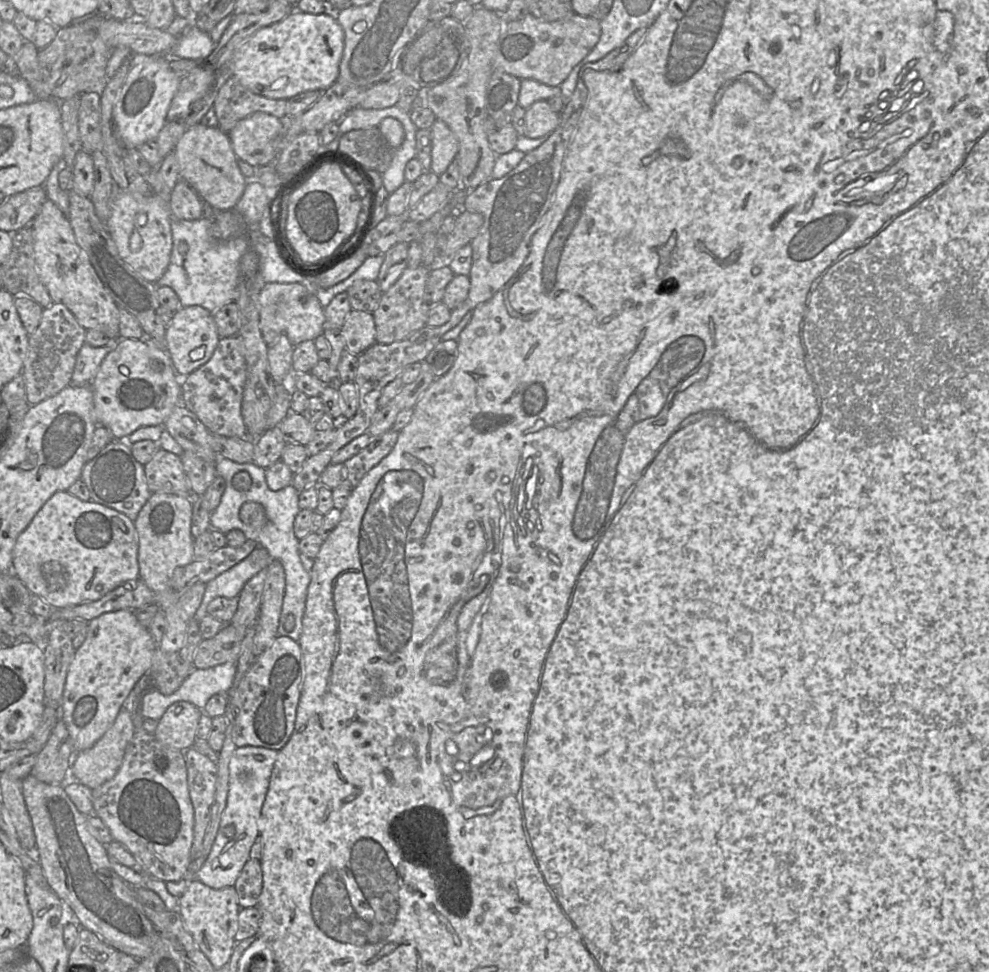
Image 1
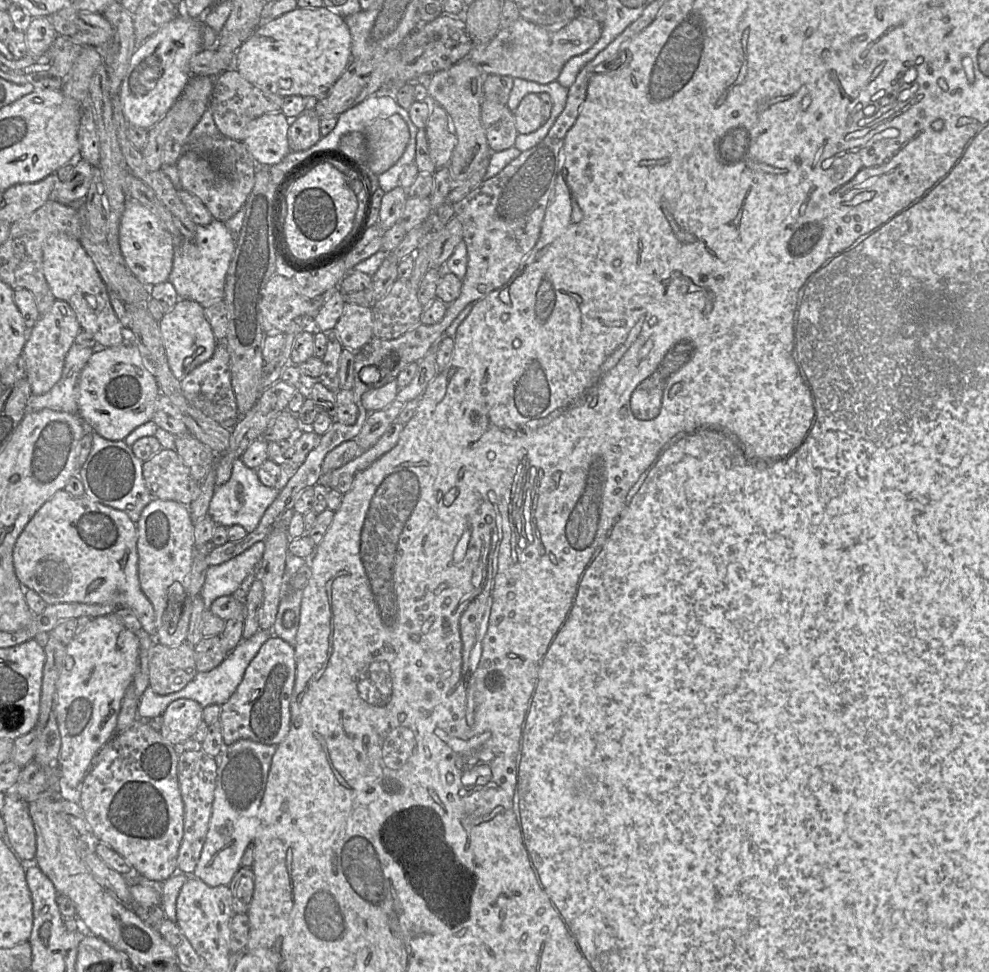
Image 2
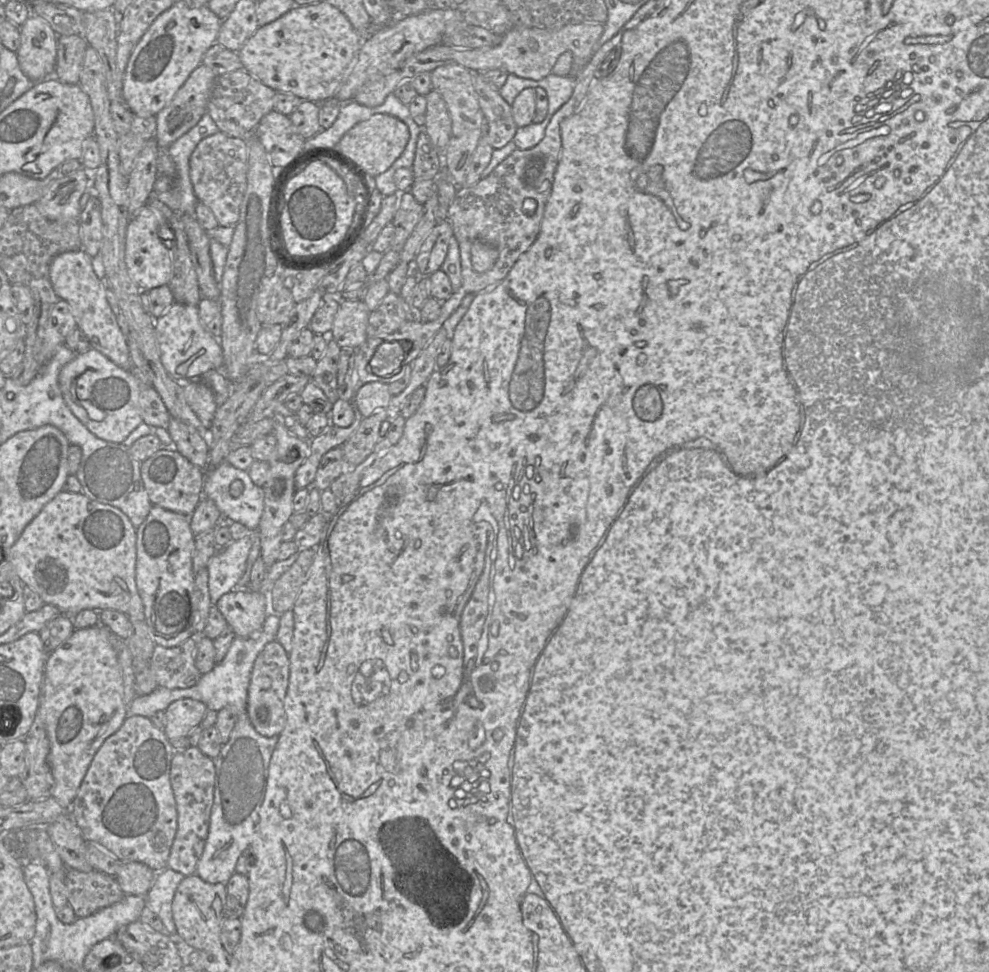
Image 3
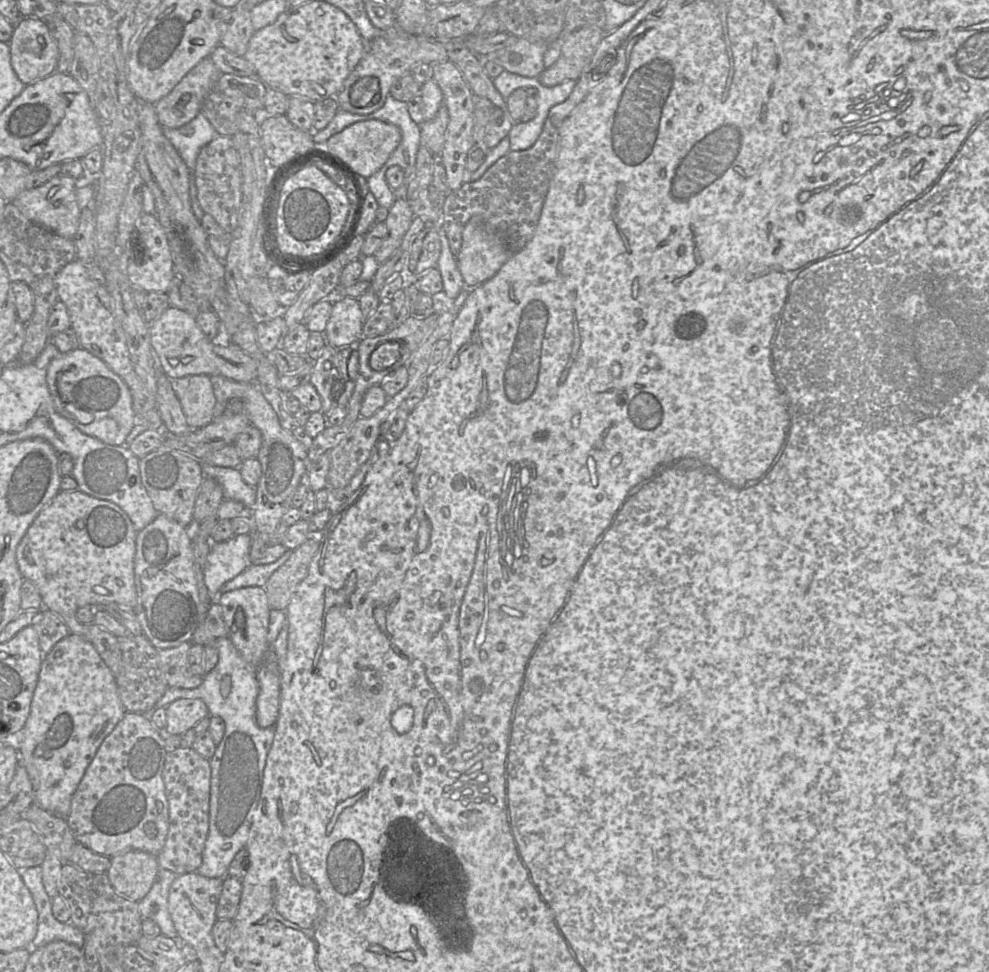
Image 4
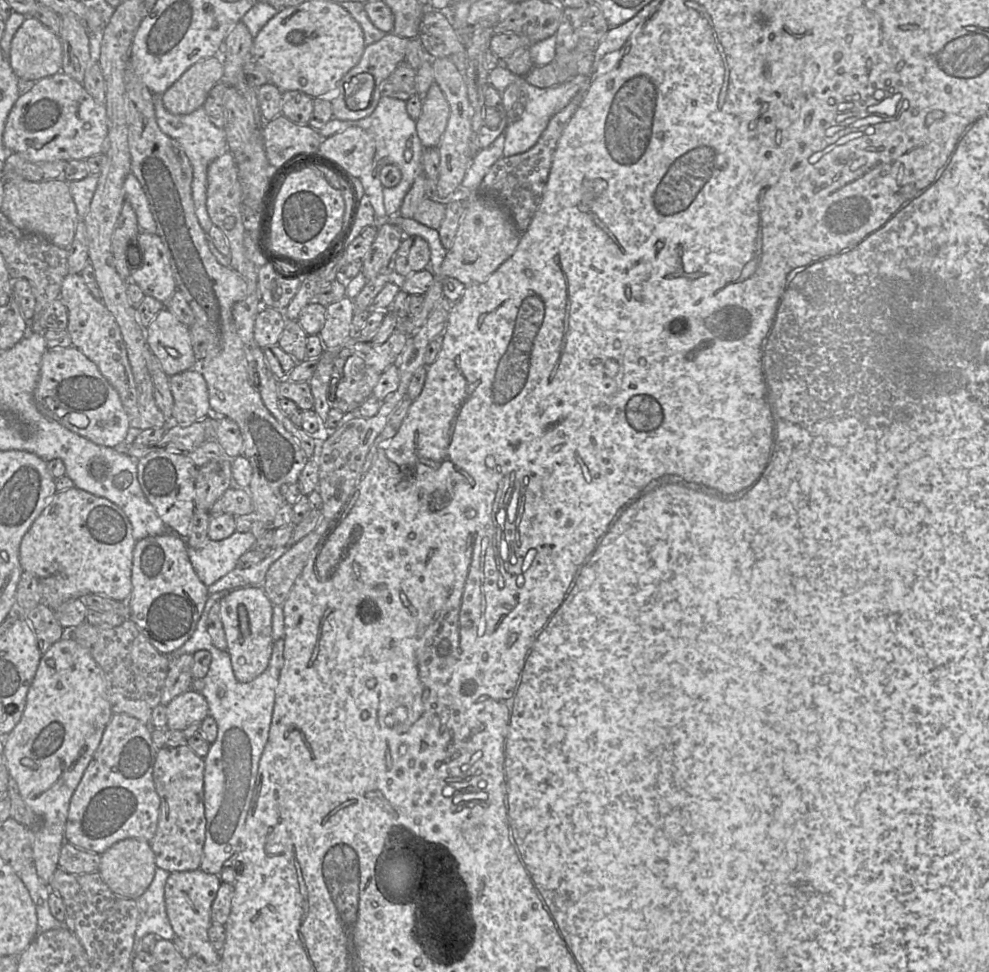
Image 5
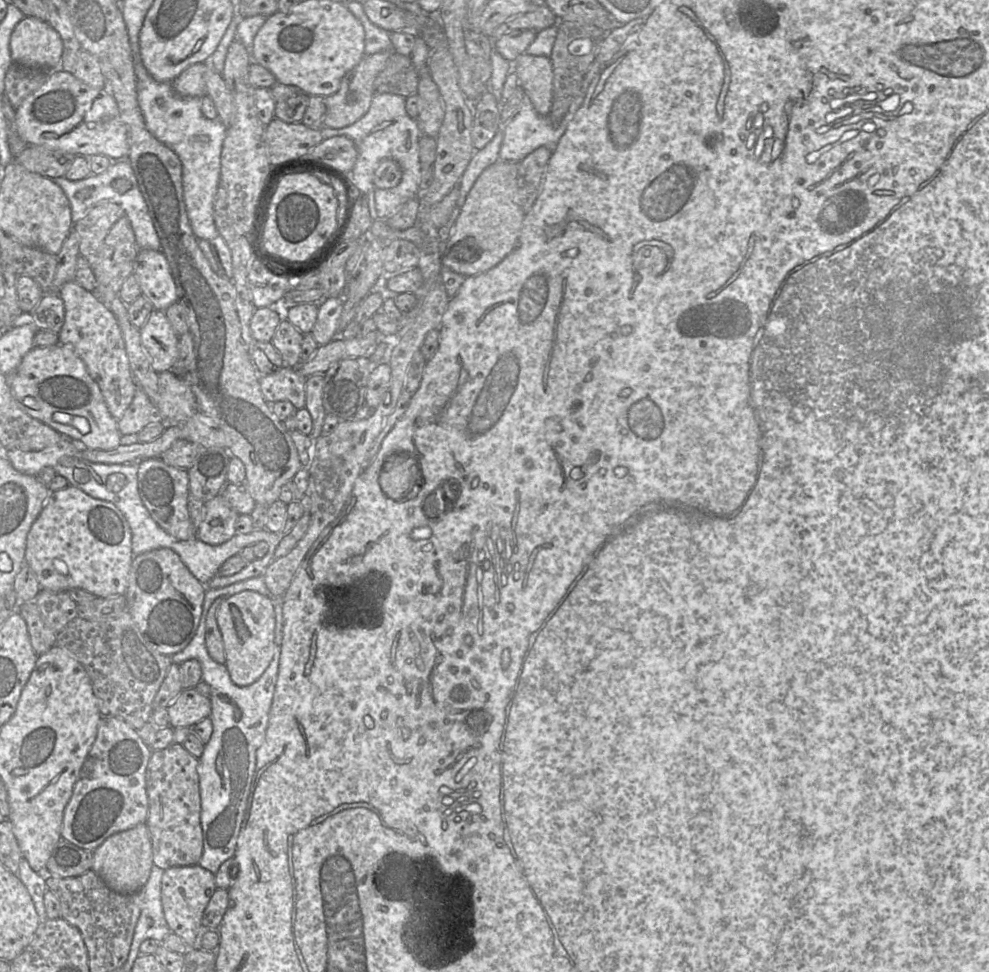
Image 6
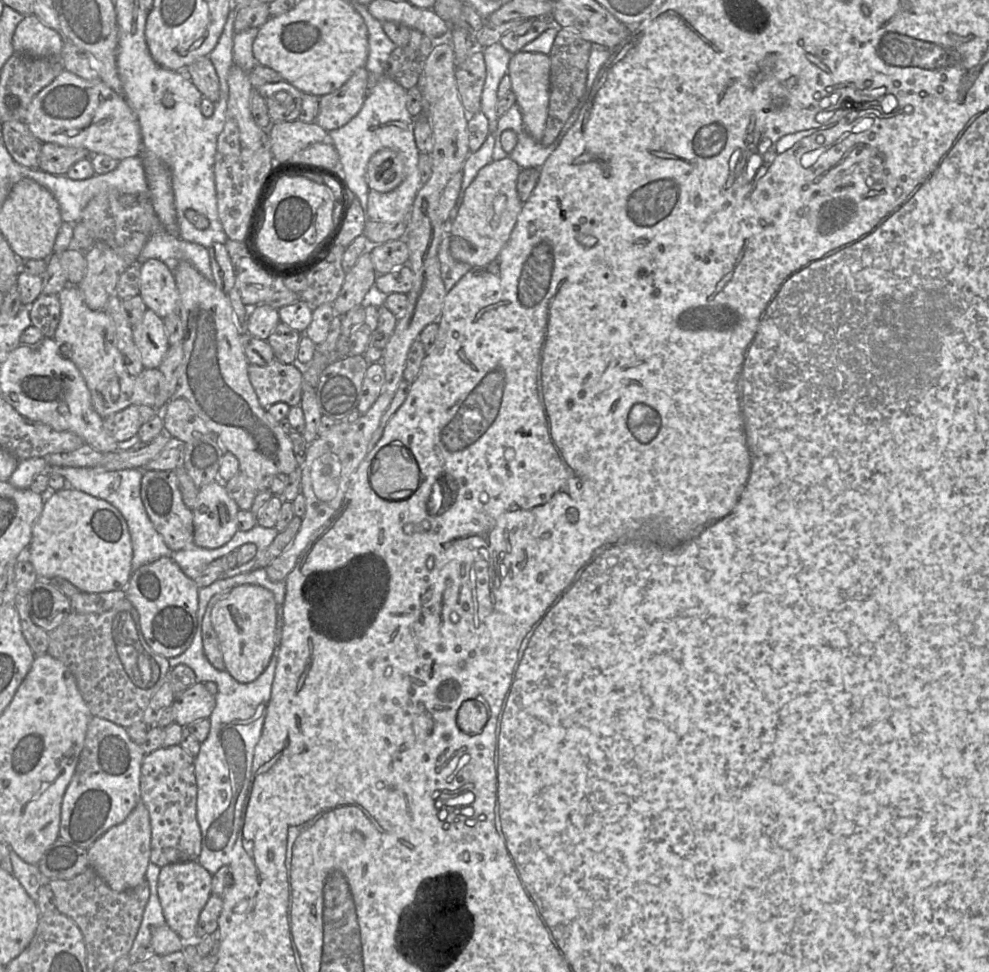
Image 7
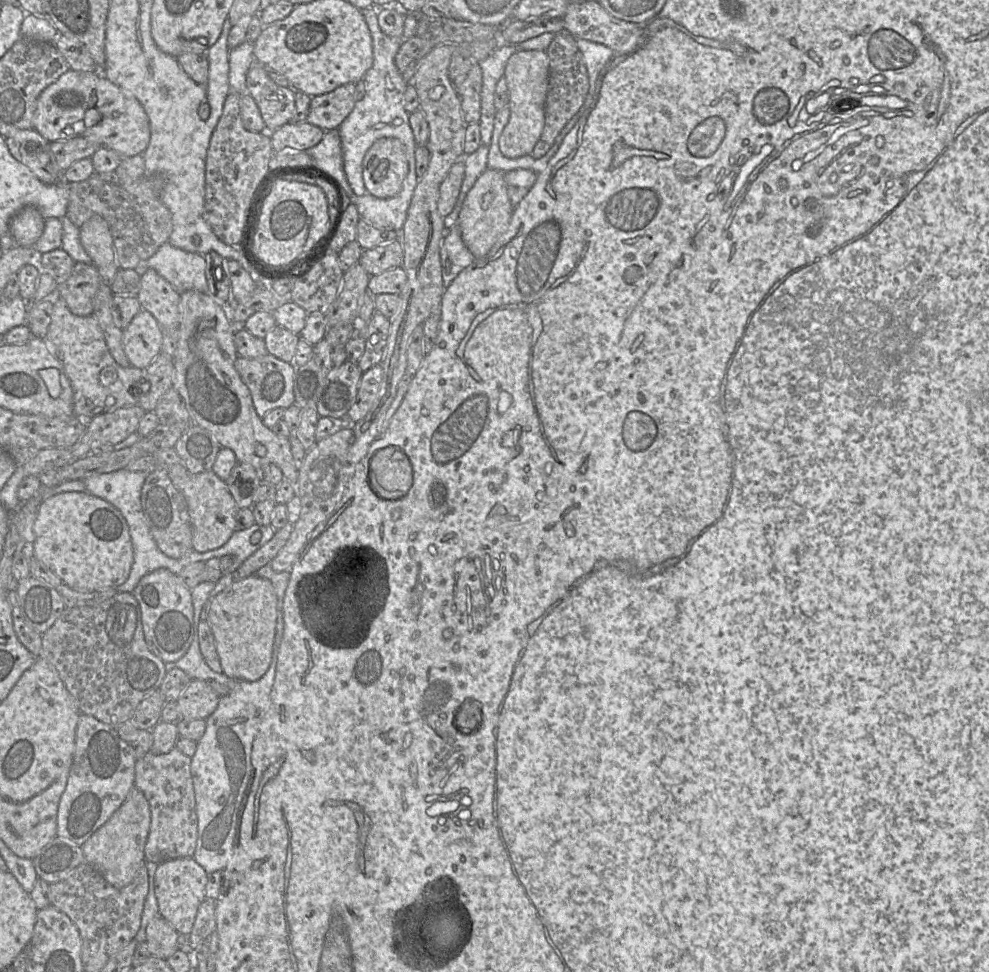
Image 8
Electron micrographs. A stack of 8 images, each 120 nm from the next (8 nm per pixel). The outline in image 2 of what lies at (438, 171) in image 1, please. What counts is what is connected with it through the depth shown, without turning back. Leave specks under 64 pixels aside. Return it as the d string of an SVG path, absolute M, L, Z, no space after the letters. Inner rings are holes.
M431 103L431 112L425 127L430 156L437 169L448 166L456 145L456 134L446 110Z

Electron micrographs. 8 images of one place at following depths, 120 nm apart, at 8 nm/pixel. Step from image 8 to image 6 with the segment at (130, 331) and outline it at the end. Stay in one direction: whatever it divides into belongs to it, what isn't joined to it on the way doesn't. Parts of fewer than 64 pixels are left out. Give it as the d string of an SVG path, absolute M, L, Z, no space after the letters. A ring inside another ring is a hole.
M153 310L140 328L141 343L157 373L169 371L178 358L179 336L165 312Z

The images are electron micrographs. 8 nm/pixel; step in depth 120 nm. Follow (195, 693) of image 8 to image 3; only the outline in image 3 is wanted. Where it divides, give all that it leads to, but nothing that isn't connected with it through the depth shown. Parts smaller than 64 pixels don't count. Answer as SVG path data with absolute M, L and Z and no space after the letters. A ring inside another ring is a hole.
M182 698L172 702L165 710L165 727L164 733L169 740L188 737L190 732L201 725L208 708L206 705L198 700L191 698Z

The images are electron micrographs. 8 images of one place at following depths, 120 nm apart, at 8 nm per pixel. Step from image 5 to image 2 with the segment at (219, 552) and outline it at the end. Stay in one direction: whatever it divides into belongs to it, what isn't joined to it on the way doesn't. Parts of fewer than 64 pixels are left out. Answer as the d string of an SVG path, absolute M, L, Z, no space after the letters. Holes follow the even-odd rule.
M259 541L222 564L208 566L206 579L200 592L205 610L209 610L218 597L232 595L250 573L256 572L264 549L264 542Z

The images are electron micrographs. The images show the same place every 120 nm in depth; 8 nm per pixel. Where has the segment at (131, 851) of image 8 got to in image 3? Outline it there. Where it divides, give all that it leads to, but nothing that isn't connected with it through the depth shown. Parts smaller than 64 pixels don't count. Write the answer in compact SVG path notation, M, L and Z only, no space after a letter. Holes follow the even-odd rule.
M130 861L123 862L114 876L124 894L146 896L157 872L147 865Z

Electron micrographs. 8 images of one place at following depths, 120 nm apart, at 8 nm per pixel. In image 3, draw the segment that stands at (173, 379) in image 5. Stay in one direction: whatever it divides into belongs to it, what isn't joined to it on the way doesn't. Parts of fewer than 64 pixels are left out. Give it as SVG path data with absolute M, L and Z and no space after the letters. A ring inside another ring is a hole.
M190 379L183 382L183 392L190 408L209 428L218 407L213 391L201 379Z

